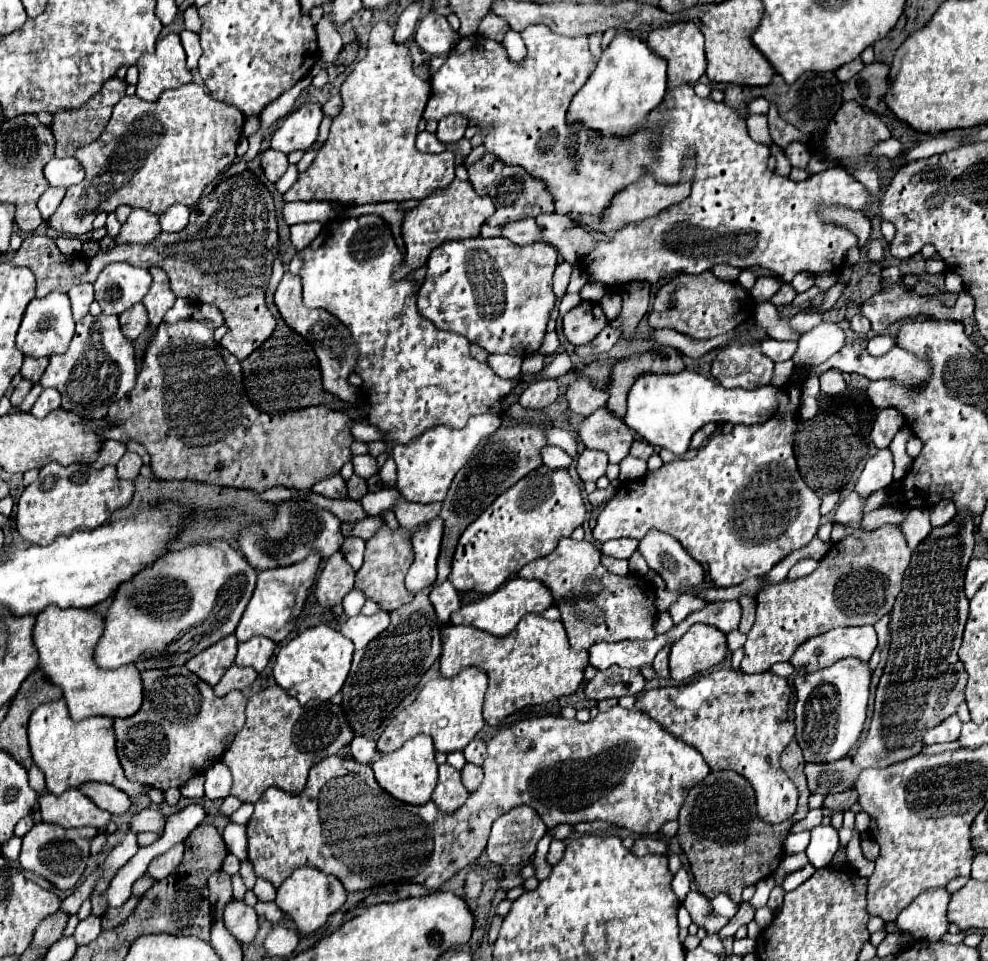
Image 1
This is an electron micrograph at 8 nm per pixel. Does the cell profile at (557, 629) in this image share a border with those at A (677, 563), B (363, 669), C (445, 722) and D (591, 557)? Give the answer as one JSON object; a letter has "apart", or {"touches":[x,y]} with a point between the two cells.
{"A":"apart","B":{"touches":[441,643]},"C":{"touches":[485,690]},"D":{"touches":[568,639]}}

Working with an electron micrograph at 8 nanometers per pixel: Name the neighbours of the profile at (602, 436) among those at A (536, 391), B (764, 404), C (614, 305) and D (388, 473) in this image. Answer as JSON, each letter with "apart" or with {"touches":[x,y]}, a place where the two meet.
{"A":"apart","B":{"touches":[628,426]},"C":"apart","D":"apart"}

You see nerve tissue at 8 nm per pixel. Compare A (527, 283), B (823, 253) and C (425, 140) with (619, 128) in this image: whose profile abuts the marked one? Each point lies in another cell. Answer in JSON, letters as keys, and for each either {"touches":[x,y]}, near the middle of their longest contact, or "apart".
{"A":"apart","B":{"touches":[599,130]},"C":"apart"}

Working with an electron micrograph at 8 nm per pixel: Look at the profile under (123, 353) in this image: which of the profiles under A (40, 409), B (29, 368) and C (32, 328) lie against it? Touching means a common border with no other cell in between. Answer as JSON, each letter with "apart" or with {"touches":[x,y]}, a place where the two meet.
{"A":{"touches":[58,392]},"B":{"touches":[45,370]},"C":{"touches":[69,344]}}

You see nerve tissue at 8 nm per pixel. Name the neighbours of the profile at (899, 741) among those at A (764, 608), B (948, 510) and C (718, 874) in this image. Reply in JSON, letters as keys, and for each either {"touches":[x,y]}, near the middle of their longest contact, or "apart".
{"A":{"touches":[901,581]},"B":{"touches":[945,522]},"C":{"touches":[806,779]}}

